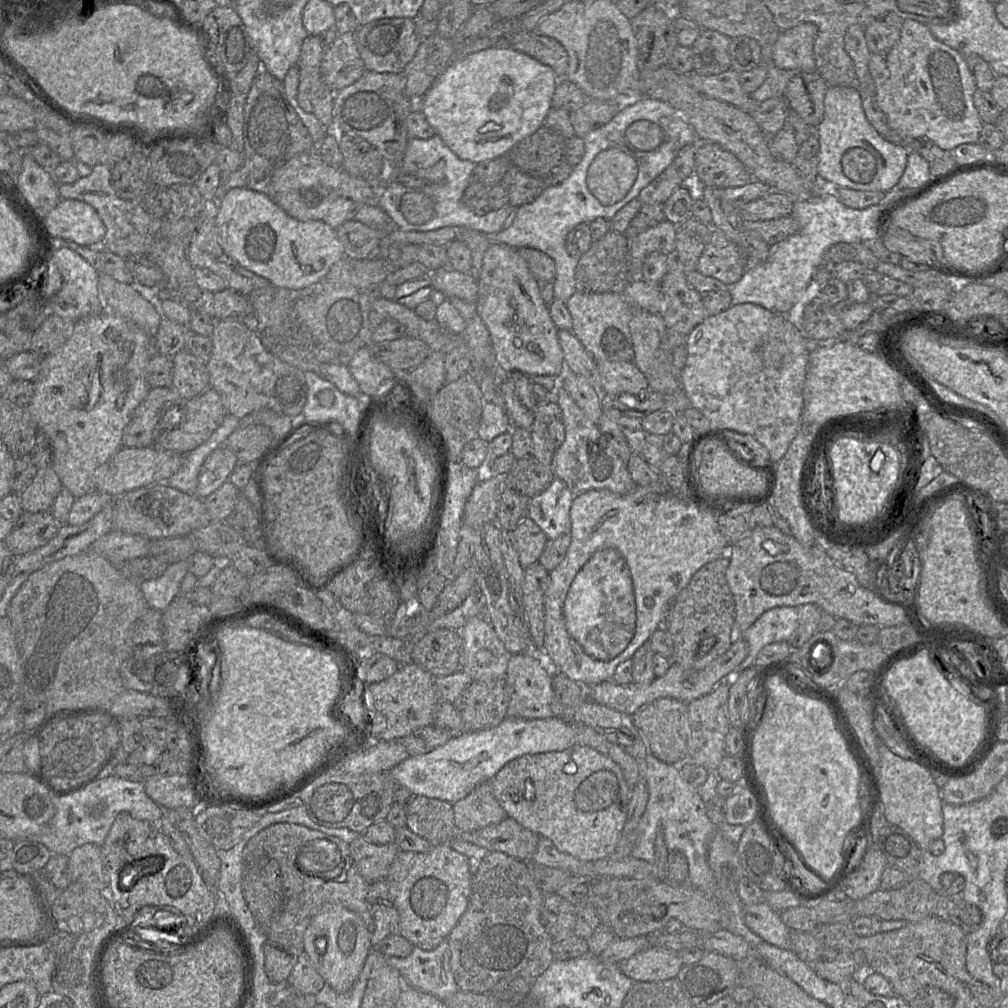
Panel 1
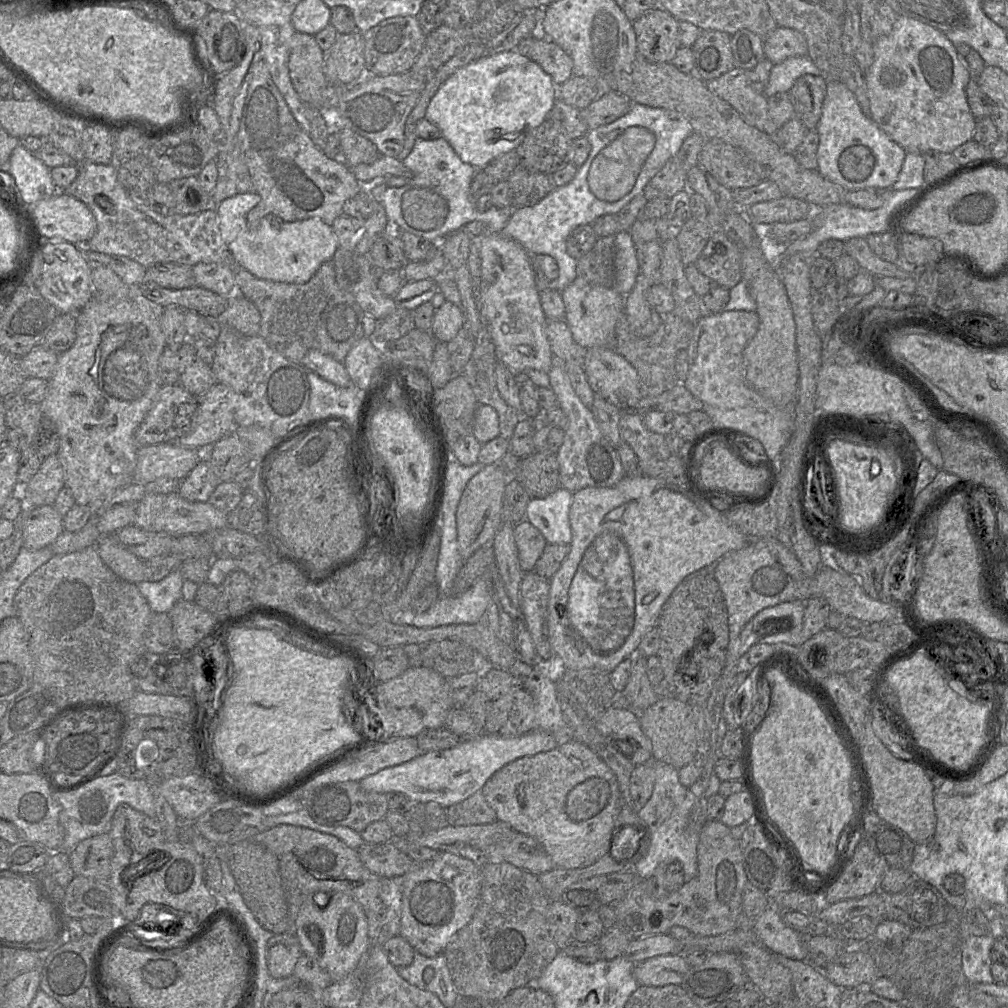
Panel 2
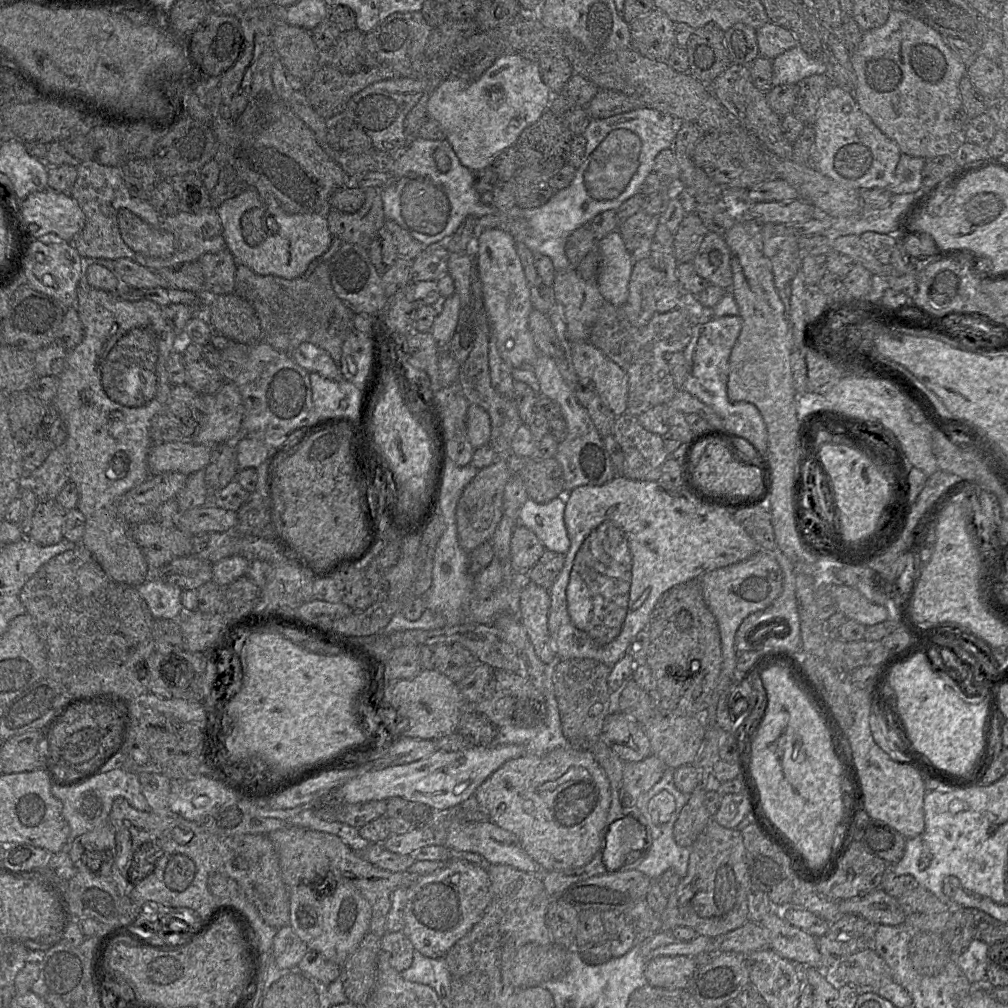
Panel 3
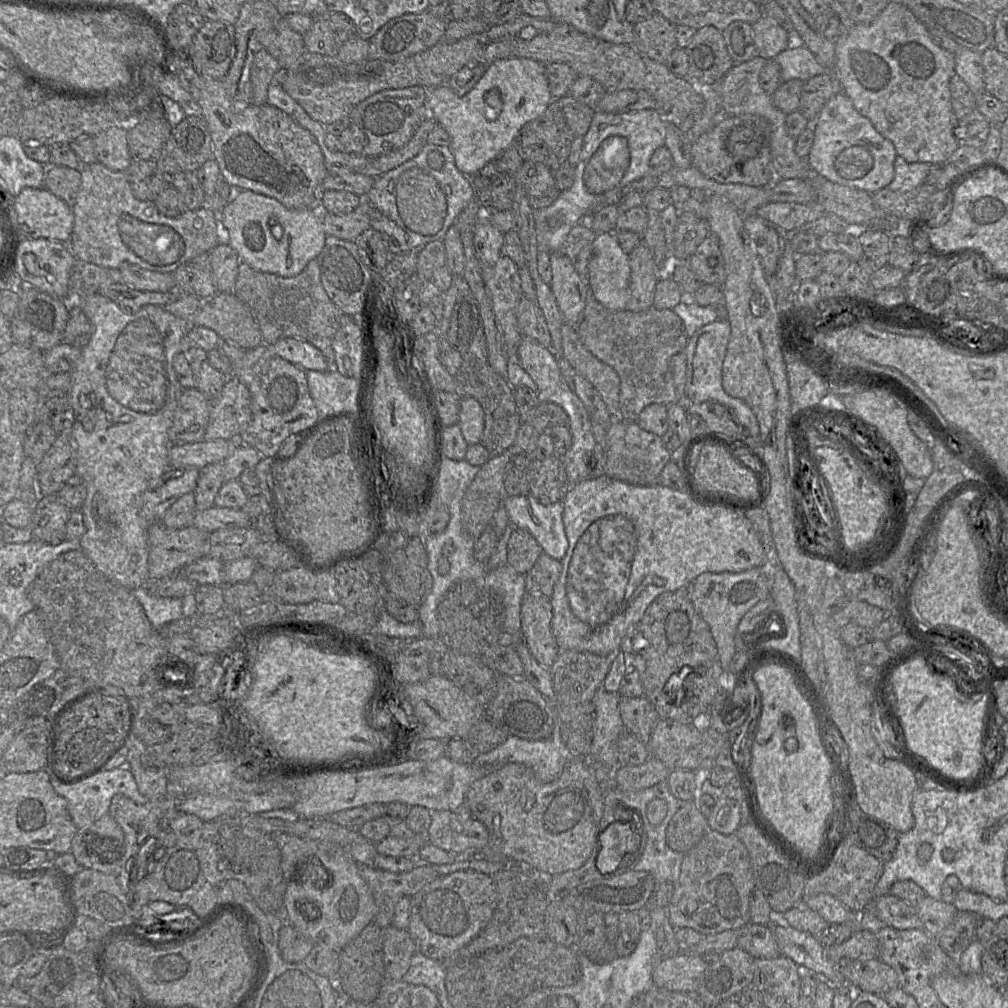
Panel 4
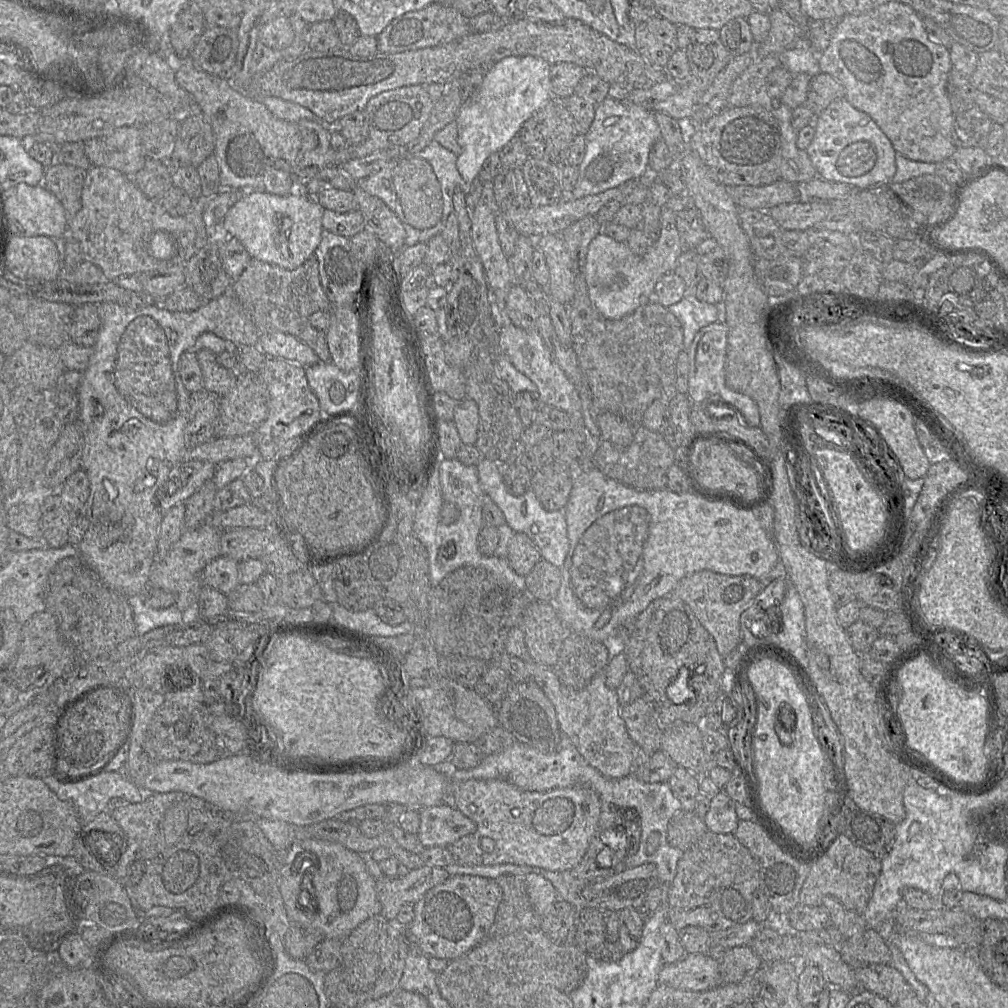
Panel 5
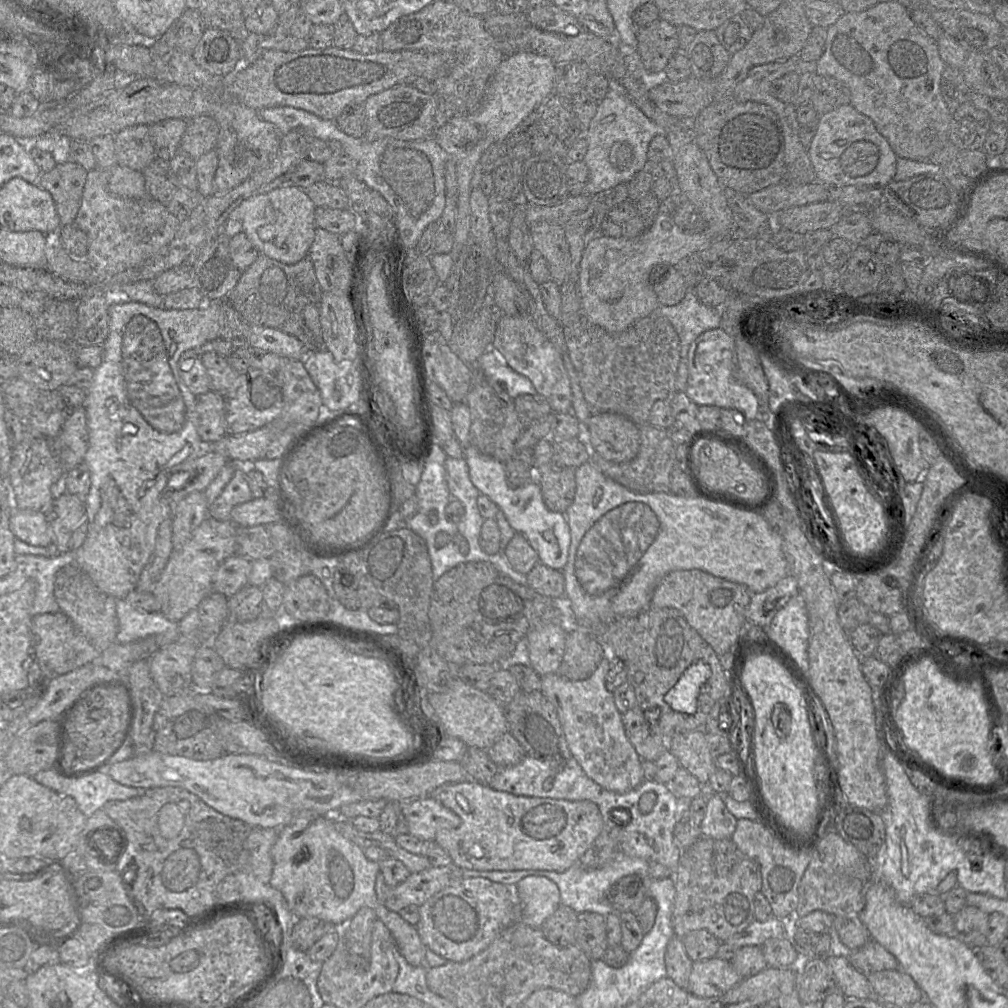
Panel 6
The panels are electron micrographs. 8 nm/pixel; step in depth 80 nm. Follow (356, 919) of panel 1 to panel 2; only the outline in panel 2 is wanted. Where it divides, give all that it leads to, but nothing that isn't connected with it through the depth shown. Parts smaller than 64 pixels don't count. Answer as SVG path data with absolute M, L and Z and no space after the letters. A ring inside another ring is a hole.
M346 893L331 895L324 907L316 904L313 898L307 898L295 919L294 933L302 954L314 959L330 975L333 982L340 981L354 972L370 948L365 913L360 904Z

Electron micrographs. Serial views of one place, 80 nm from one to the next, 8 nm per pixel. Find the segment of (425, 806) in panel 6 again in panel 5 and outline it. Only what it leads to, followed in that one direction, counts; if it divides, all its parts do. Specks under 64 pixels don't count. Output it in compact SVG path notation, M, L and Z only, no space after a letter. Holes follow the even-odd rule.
M451 803L416 809L420 818L417 837L424 847L448 847L476 830L476 824Z

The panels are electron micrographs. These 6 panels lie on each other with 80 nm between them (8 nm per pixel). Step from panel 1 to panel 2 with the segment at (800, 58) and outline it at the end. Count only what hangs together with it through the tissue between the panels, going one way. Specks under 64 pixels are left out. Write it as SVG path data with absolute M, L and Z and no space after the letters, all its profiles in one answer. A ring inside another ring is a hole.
M778 26L763 40L763 50L774 65L789 57L806 55L807 42L802 33Z

